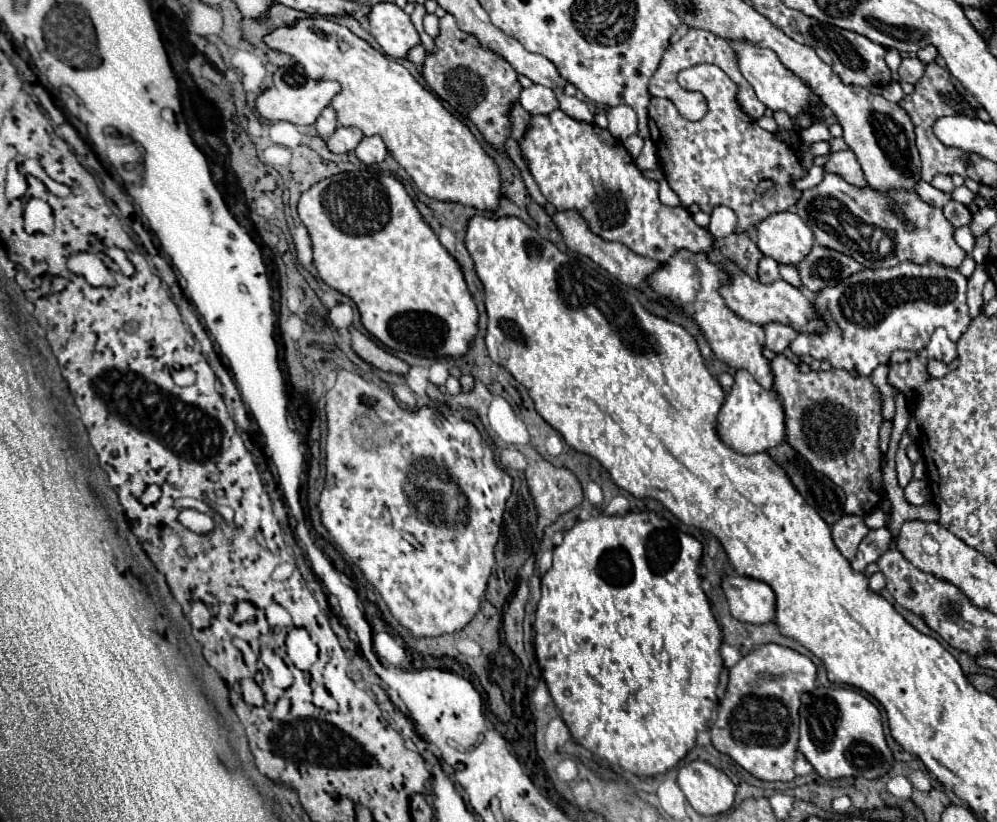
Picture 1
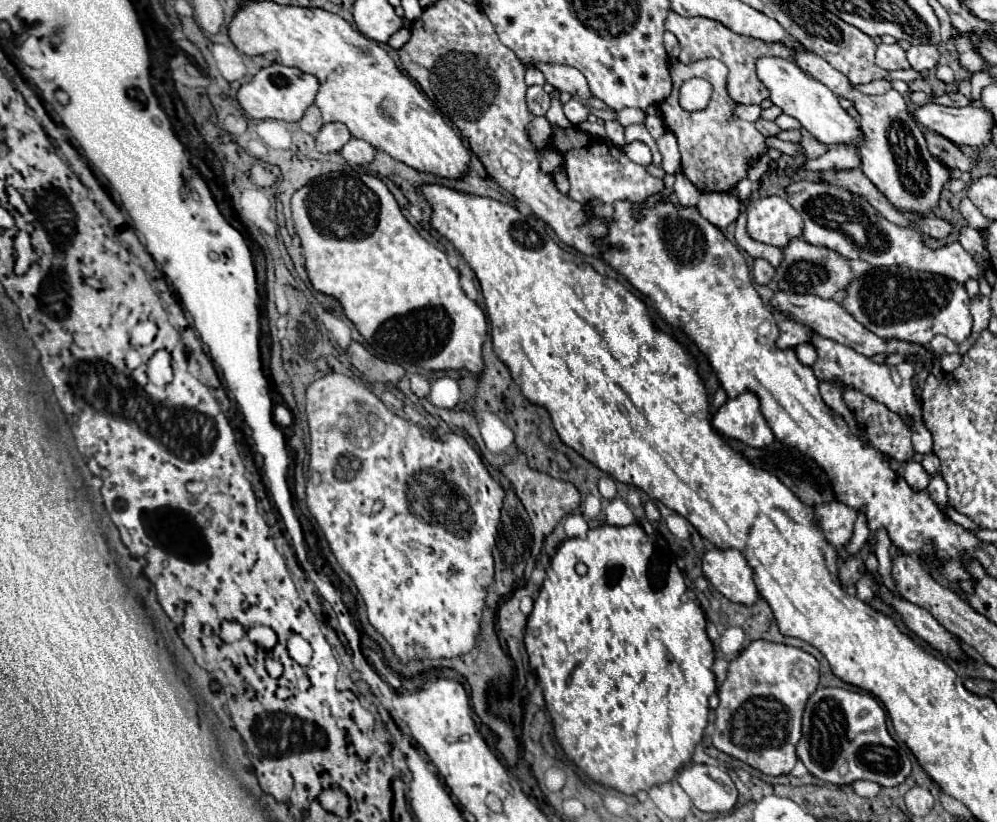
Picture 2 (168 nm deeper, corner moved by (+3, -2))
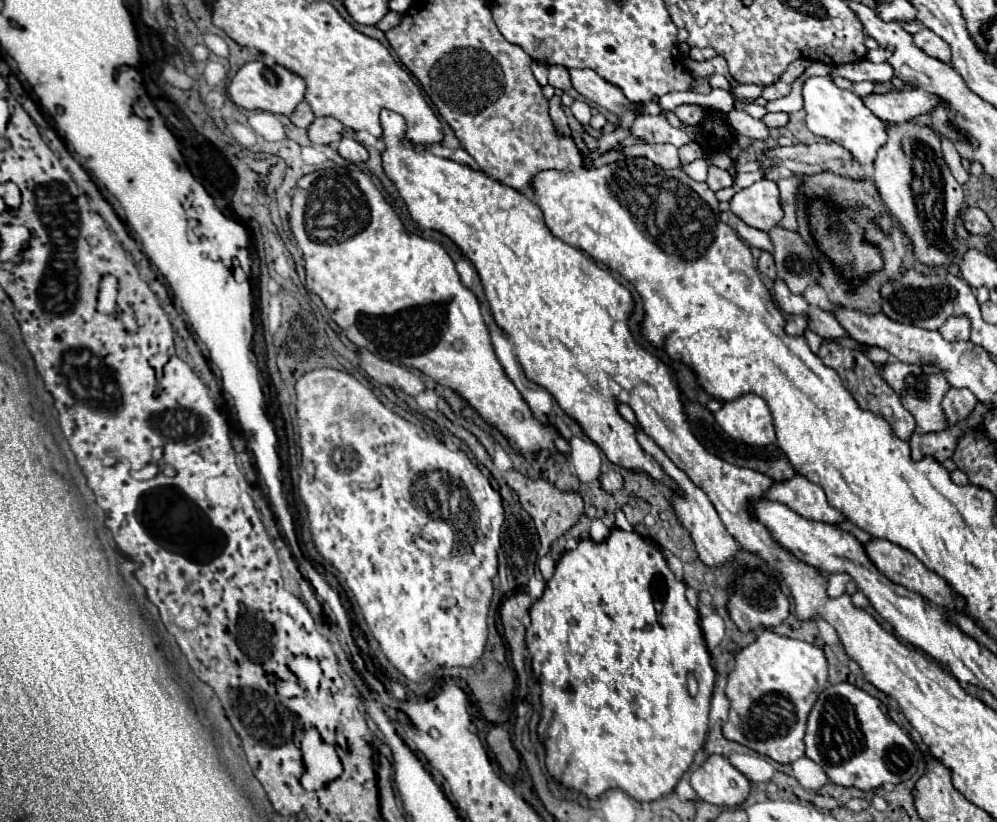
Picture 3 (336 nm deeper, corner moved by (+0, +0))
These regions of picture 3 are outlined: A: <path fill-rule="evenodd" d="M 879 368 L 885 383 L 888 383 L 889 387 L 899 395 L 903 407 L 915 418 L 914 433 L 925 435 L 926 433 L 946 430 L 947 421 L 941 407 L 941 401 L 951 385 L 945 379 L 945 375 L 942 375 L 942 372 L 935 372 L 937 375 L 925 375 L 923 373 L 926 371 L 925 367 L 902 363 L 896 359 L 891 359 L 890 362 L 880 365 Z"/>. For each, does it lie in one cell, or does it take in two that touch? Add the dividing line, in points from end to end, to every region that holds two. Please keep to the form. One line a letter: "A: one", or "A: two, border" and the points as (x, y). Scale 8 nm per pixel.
A: one

